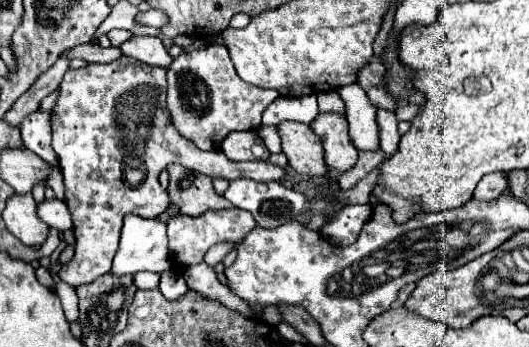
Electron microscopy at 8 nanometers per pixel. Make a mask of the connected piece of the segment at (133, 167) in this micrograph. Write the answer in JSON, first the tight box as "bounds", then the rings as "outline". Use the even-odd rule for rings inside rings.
{"bounds":[51,59,285,287],"outline":[[[119,59],[107,65],[89,63],[85,69],[69,69],[59,85],[59,97],[51,111],[53,125],[53,149],[59,155],[59,167],[65,179],[65,197],[67,207],[73,215],[75,229],[75,255],[73,259],[61,267],[59,277],[79,287],[83,283],[91,283],[103,273],[111,271],[113,255],[119,245],[119,233],[123,225],[123,217],[127,213],[139,213],[141,217],[159,217],[165,213],[169,205],[167,191],[159,183],[159,173],[169,163],[179,163],[189,167],[190,171],[207,173],[209,177],[251,177],[257,181],[281,181],[285,171],[267,161],[247,161],[235,163],[223,155],[223,151],[201,151],[189,139],[177,133],[171,123],[171,115],[167,109],[167,69],[155,67],[131,59]]]}

